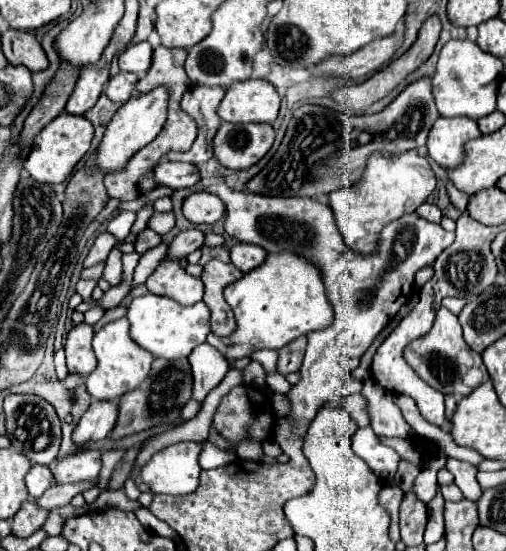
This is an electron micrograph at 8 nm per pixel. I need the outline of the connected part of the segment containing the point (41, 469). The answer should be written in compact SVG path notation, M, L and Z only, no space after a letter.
M34 465L30 469L30 473L26 475L26 487L28 487L28 493L38 499L48 487L54 485L54 475L50 471L50 467L46 465Z

